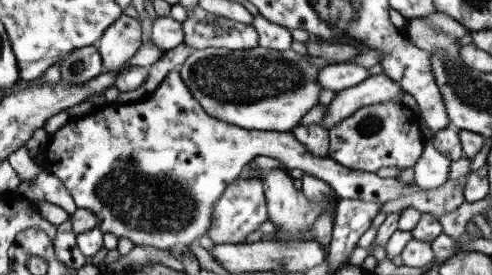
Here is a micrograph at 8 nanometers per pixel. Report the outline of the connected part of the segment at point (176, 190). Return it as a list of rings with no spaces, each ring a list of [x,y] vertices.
[[[172,70],[164,76],[157,87],[146,97],[137,100],[134,103],[105,103],[102,108],[95,109],[91,114],[86,114],[82,117],[71,118],[64,126],[61,126],[54,134],[51,134],[46,148],[44,149],[44,157],[40,166],[46,172],[52,174],[62,182],[68,194],[72,197],[76,208],[89,210],[97,220],[97,227],[103,232],[110,232],[116,238],[128,238],[133,244],[140,246],[153,246],[158,250],[167,250],[174,244],[184,244],[187,246],[194,240],[200,240],[202,234],[204,235],[210,226],[211,208],[218,198],[221,197],[222,191],[233,180],[238,178],[238,173],[245,167],[250,160],[255,156],[268,156],[268,158],[275,158],[282,162],[282,168],[292,174],[306,173],[318,177],[323,180],[332,190],[336,199],[342,198],[356,198],[358,200],[365,200],[365,202],[388,202],[405,194],[410,194],[421,190],[416,183],[405,185],[405,182],[399,181],[396,177],[380,178],[376,173],[367,173],[364,171],[355,171],[343,167],[340,163],[334,162],[327,157],[318,157],[310,154],[307,148],[300,144],[294,138],[291,131],[276,132],[276,131],[247,131],[245,128],[235,127],[233,124],[222,122],[212,116],[208,116],[205,111],[198,105],[198,102],[191,96],[190,91],[182,82],[178,70]]]

